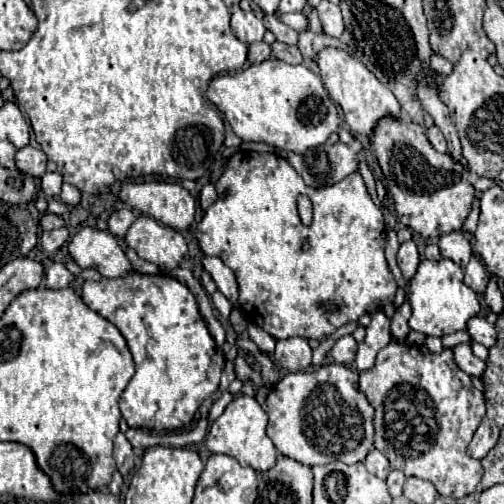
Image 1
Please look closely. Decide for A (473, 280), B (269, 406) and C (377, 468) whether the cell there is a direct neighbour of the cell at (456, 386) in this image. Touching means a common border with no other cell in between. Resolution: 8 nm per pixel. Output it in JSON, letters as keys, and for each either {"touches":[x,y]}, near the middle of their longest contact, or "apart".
{"A":"apart","B":{"touches":[372,409]},"C":{"touches":[385,456]}}

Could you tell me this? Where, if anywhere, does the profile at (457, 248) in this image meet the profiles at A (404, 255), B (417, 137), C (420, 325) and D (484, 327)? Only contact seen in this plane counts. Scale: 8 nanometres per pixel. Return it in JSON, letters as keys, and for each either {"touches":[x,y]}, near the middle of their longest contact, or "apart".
{"A":"apart","B":{"touches":[449,232]},"C":{"touches":[453,261]},"D":"apart"}

